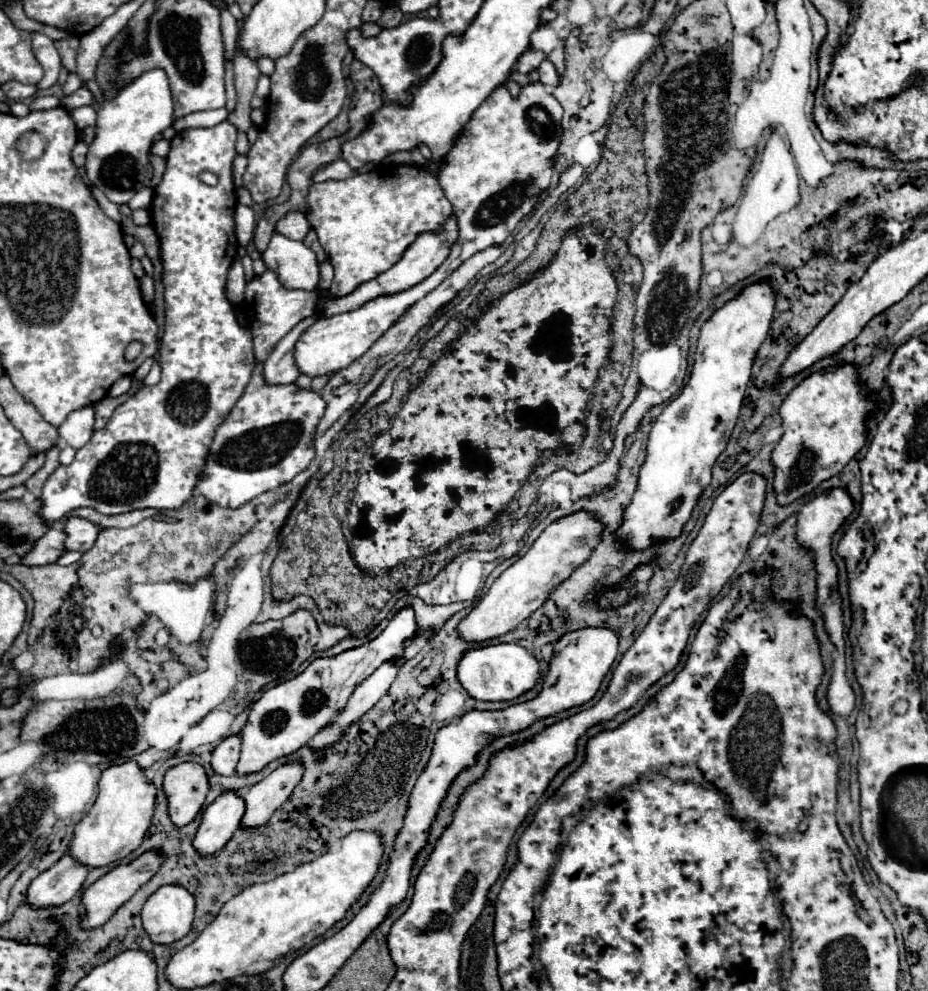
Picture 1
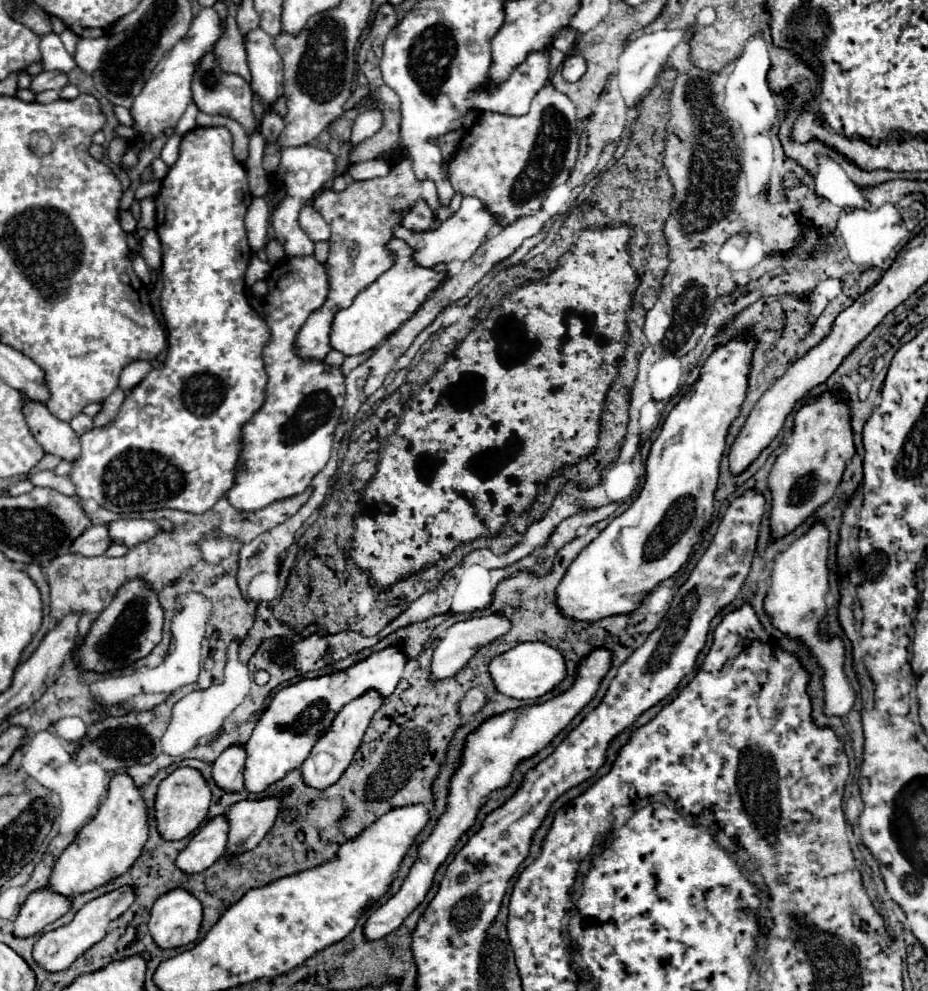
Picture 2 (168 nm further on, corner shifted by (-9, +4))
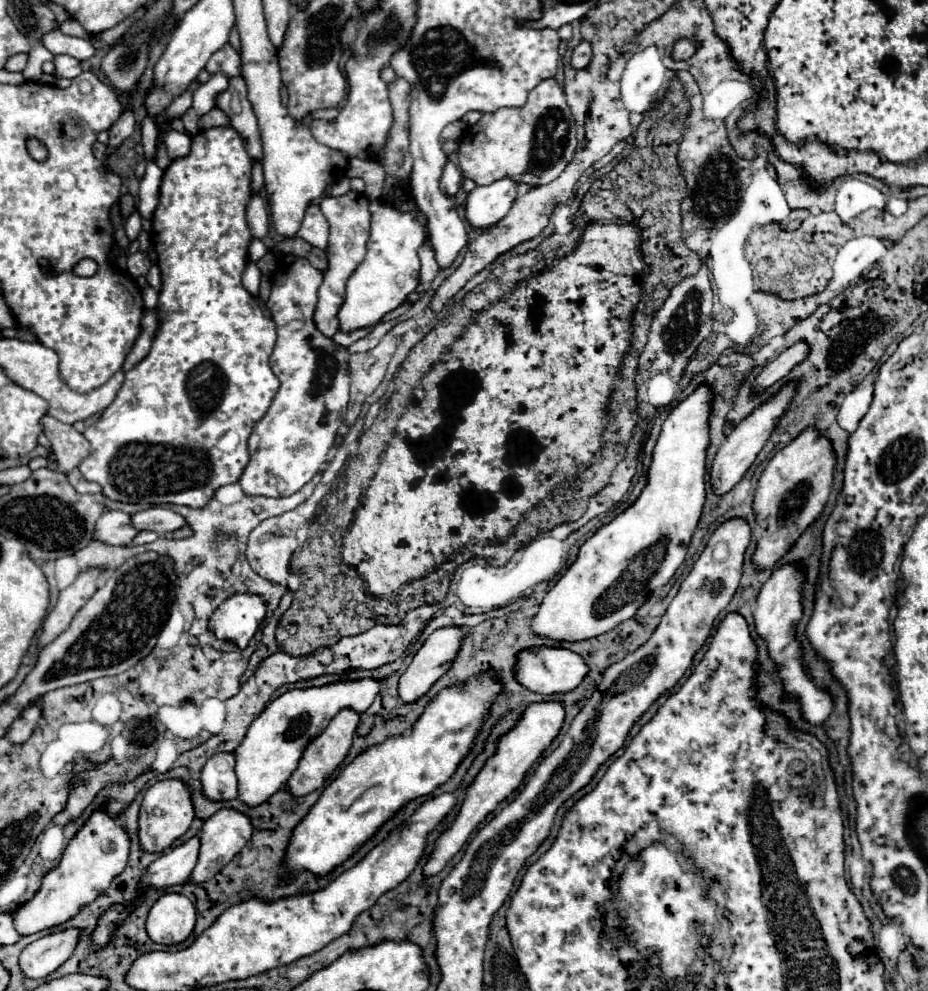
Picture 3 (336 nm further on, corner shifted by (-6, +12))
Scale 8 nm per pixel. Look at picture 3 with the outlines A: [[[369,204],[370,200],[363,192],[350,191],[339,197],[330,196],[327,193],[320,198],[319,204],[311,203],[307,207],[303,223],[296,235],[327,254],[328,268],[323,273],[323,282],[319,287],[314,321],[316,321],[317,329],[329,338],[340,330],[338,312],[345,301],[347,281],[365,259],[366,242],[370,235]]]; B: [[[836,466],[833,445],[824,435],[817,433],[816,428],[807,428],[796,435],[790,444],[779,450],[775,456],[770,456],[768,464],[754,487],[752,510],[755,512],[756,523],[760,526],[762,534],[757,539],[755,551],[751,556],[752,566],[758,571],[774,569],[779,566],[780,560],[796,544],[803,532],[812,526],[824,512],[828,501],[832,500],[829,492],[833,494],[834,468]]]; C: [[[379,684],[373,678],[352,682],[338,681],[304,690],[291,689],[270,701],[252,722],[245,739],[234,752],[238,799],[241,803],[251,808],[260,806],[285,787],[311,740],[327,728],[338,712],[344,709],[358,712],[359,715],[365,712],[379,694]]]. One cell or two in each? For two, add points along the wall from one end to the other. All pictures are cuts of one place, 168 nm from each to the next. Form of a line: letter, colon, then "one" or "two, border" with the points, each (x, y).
A: two, border (318, 204), (318, 208), (329, 227), (325, 250)
B: one
C: one

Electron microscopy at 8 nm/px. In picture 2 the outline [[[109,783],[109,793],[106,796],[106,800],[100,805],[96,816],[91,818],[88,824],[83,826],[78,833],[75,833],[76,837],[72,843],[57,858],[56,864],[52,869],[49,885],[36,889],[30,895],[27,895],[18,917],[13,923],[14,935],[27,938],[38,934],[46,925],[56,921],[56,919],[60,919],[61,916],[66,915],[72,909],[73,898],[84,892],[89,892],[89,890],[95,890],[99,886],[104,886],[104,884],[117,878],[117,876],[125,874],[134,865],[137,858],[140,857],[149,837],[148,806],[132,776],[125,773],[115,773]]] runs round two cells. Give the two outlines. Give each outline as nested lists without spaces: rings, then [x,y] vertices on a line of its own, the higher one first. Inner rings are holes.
[[[115,773],[109,783],[109,793],[96,816],[75,833],[72,843],[57,858],[49,880],[55,892],[75,898],[104,886],[134,865],[148,841],[148,806],[132,776]]]
[[[50,885],[43,886],[27,895],[13,923],[13,933],[27,938],[38,934],[42,928],[60,919],[72,909],[73,898],[55,892]]]

